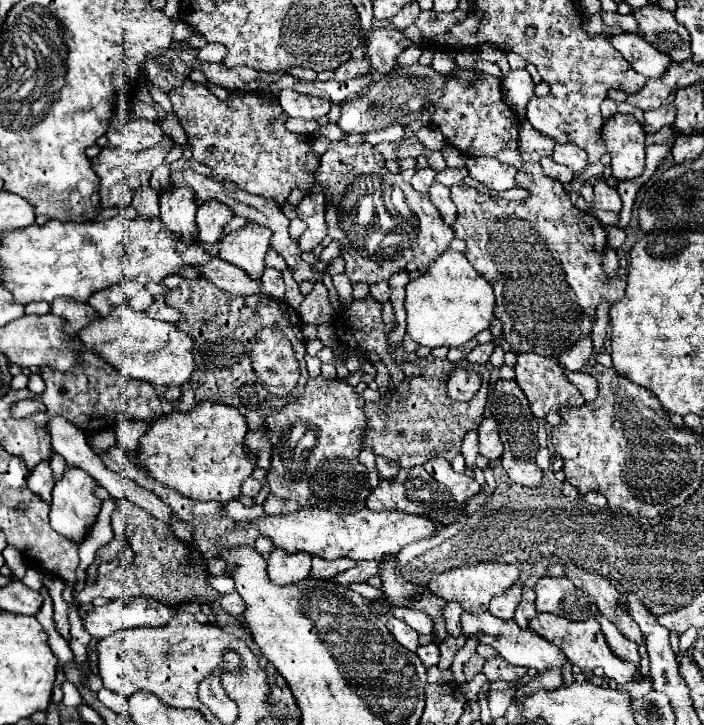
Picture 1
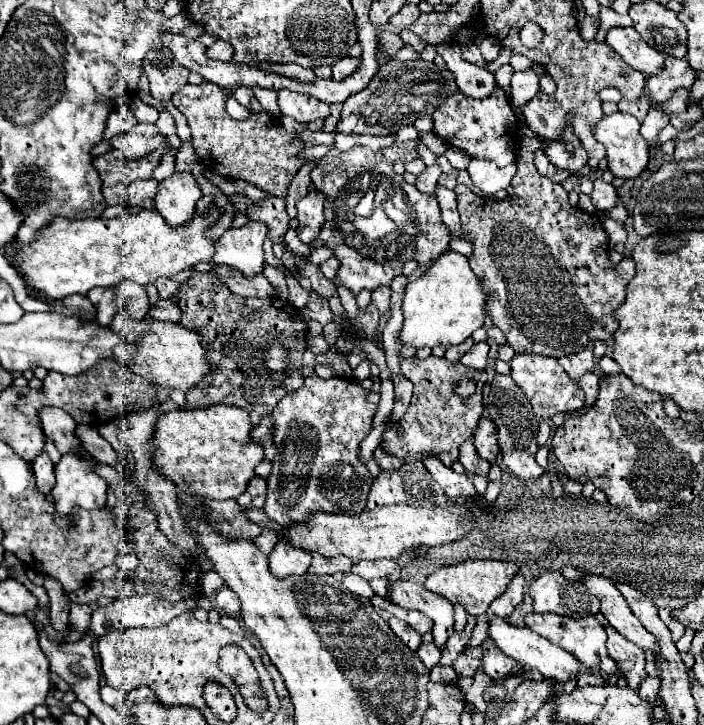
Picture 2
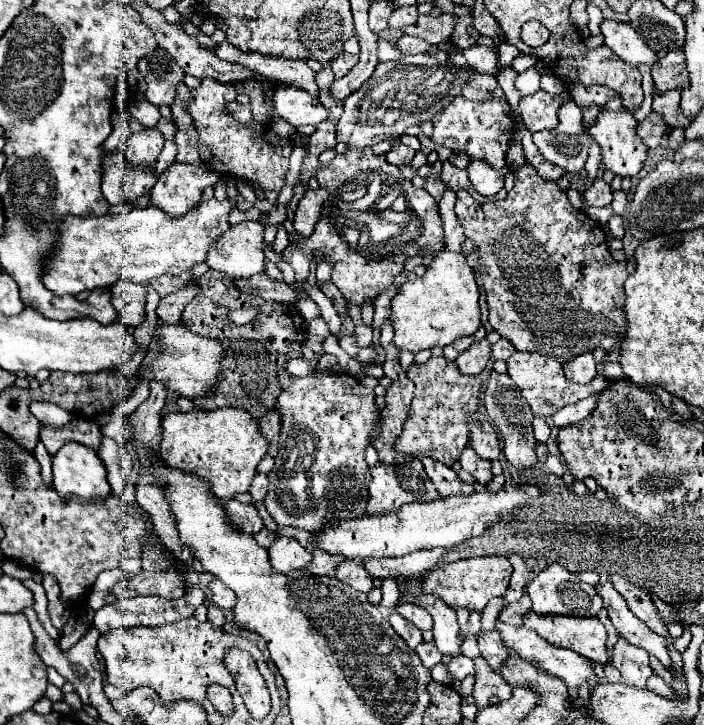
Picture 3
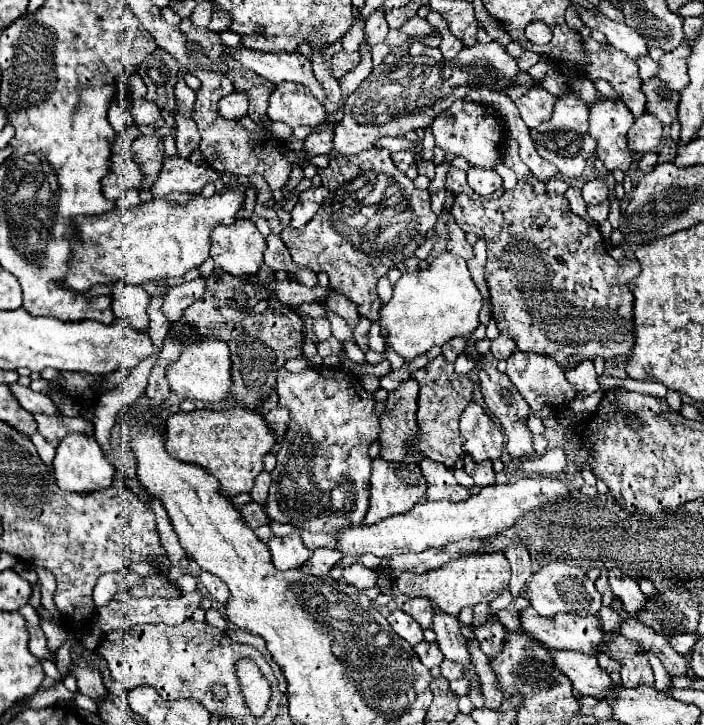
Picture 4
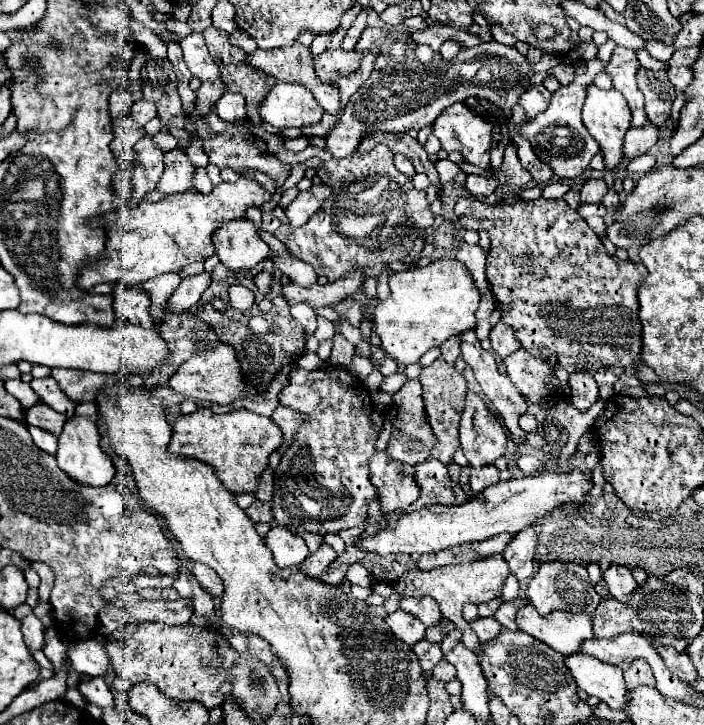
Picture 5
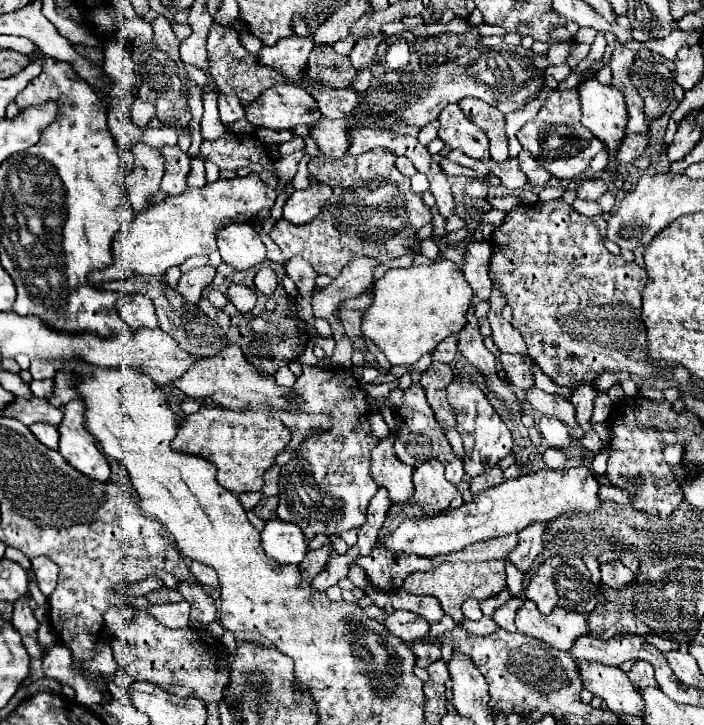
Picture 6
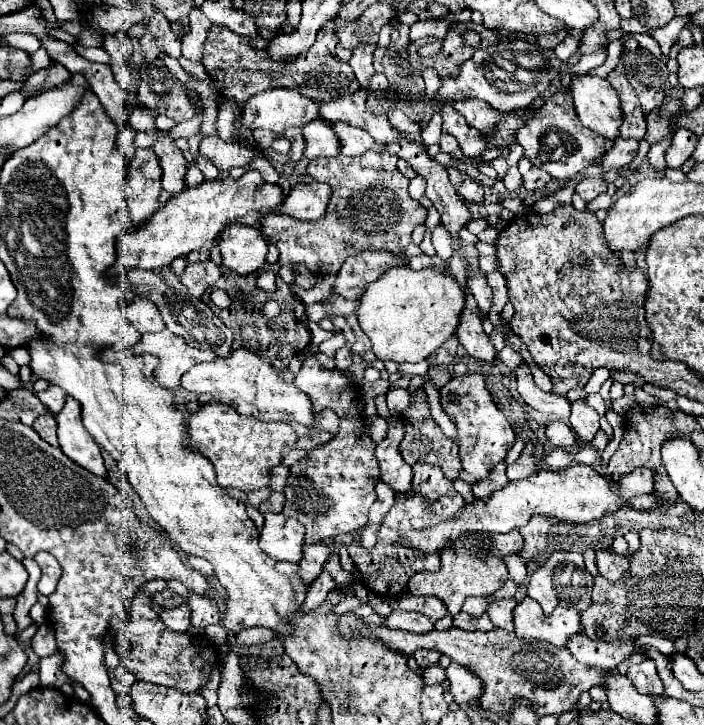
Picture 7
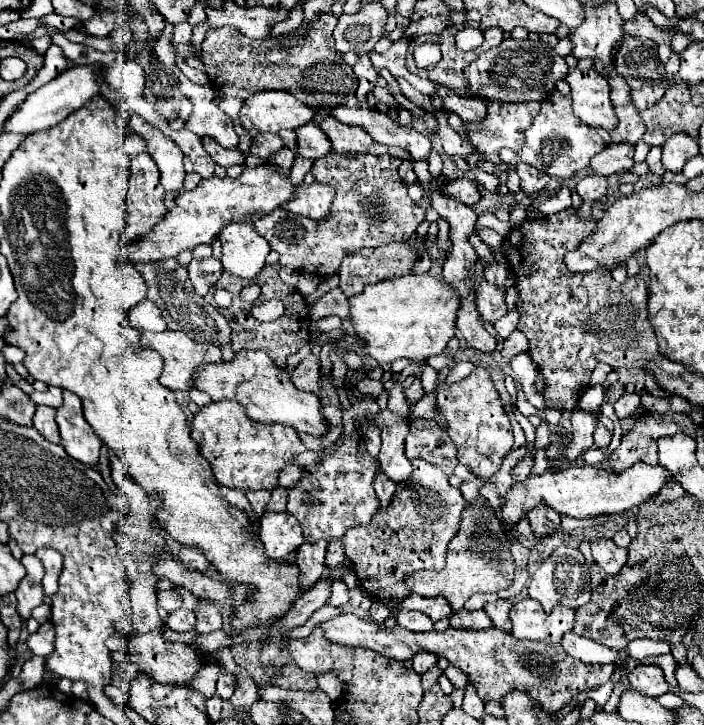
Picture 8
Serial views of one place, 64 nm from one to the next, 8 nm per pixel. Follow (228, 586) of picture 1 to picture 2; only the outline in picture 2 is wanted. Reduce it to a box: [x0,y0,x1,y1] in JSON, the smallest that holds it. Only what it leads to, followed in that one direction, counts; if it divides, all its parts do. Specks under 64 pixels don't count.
[202,572,226,594]

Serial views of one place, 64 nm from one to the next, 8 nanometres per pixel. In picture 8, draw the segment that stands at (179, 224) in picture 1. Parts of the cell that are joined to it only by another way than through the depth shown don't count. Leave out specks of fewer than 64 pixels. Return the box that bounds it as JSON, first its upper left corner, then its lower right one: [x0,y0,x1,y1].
[130,114,184,192]

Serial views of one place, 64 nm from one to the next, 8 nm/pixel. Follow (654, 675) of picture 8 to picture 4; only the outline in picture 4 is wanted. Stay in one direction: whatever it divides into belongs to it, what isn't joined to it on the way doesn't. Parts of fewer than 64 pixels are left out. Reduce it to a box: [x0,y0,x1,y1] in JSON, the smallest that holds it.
[620,652,654,688]

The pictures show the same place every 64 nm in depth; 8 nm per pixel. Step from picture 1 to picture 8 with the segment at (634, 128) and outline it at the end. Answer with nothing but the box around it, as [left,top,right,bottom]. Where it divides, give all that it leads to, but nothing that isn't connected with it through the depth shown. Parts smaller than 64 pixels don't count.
[566,68,618,130]

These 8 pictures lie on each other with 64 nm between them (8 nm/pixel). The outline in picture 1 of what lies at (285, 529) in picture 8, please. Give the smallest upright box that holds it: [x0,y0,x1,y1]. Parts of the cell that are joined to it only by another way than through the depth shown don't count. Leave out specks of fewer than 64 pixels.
[268,548,310,586]

